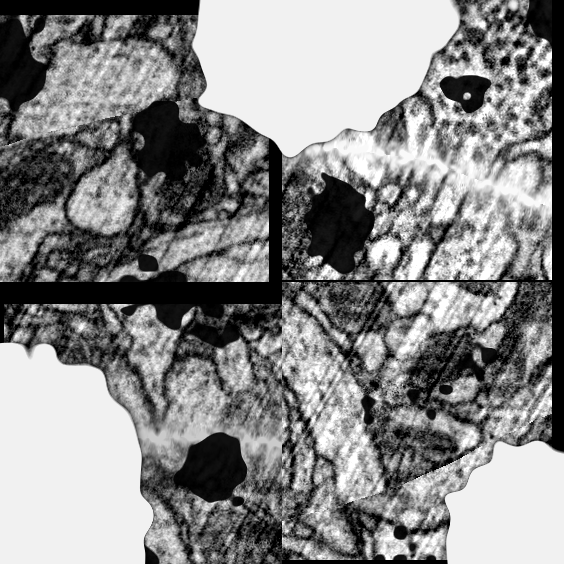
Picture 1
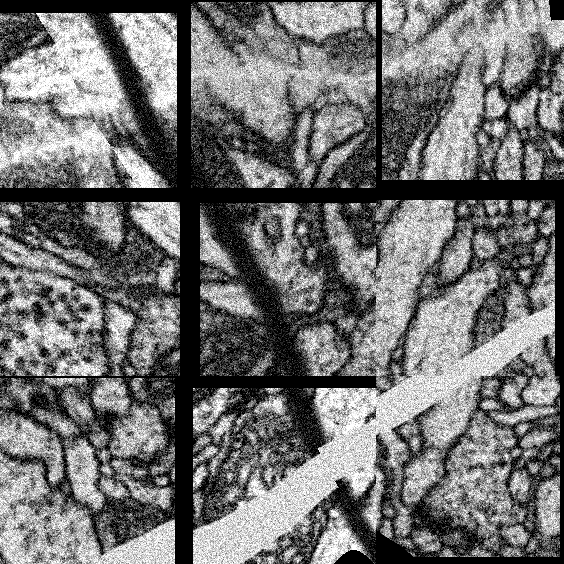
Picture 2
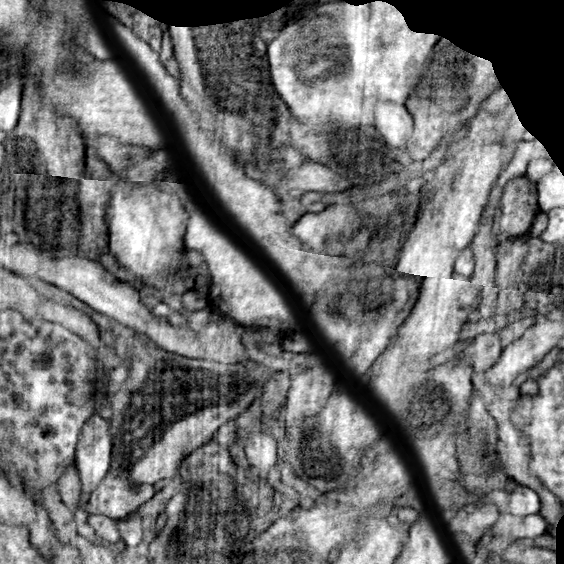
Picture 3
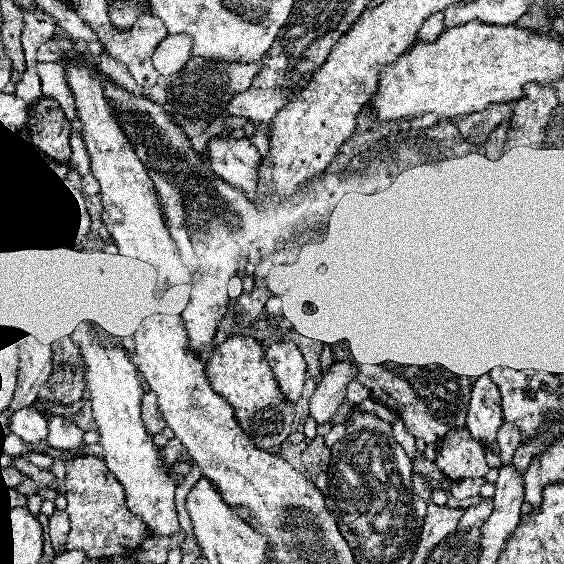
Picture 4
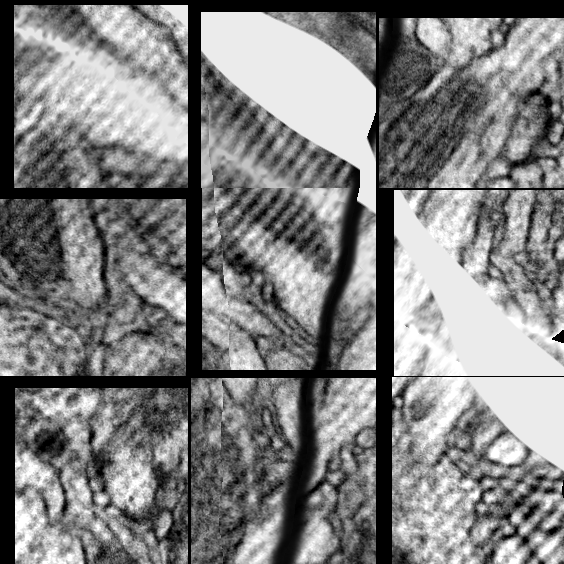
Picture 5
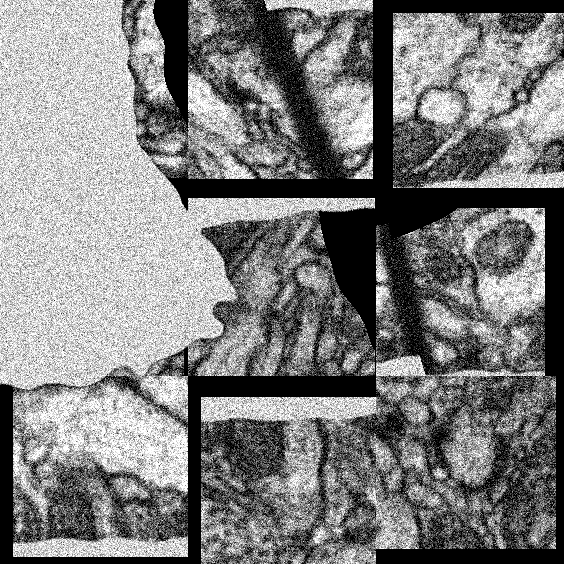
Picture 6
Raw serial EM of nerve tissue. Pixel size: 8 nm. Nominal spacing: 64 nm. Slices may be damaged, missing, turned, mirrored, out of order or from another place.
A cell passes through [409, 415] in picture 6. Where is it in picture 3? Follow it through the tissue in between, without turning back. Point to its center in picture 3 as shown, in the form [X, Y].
[70, 491]

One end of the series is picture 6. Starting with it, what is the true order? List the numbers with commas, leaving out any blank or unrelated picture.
6, 5, 2, 4, 3, 1

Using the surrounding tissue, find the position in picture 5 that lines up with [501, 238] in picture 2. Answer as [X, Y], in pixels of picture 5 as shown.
[518, 253]

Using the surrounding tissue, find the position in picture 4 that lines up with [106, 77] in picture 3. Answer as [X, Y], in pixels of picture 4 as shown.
[499, 43]

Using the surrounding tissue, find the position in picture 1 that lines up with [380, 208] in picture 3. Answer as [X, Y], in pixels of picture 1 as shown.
[406, 420]

